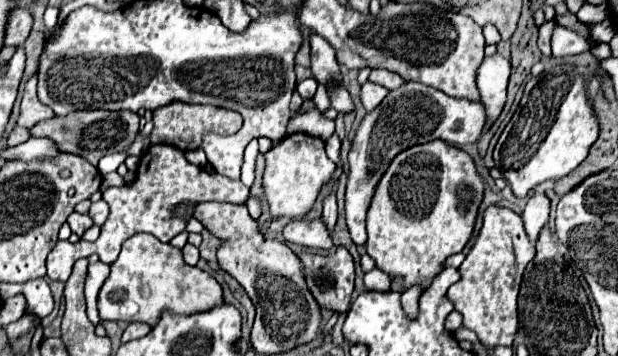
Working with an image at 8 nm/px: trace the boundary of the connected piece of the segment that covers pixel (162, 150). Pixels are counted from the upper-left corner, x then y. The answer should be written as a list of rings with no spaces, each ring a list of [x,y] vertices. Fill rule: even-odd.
[[[154,144],[142,154],[134,182],[118,186],[118,188],[110,186],[110,188],[104,190],[102,196],[110,206],[110,216],[102,226],[100,238],[96,242],[80,240],[76,244],[72,244],[70,240],[60,240],[54,246],[54,250],[50,252],[48,262],[46,262],[50,280],[66,282],[70,272],[72,272],[74,262],[80,260],[80,258],[88,258],[90,254],[98,254],[100,260],[106,262],[106,264],[116,262],[124,240],[128,240],[130,236],[134,236],[138,232],[148,232],[162,242],[170,242],[176,234],[180,234],[186,228],[186,222],[172,214],[172,208],[176,204],[186,202],[186,200],[192,200],[192,202],[216,200],[216,202],[244,204],[246,198],[248,198],[248,188],[242,182],[234,182],[234,180],[224,178],[220,174],[212,176],[204,168],[190,164],[186,160],[186,156],[176,146]],[[144,204],[146,204],[148,210],[142,210]],[[150,208],[160,208],[160,210],[150,210]]]

